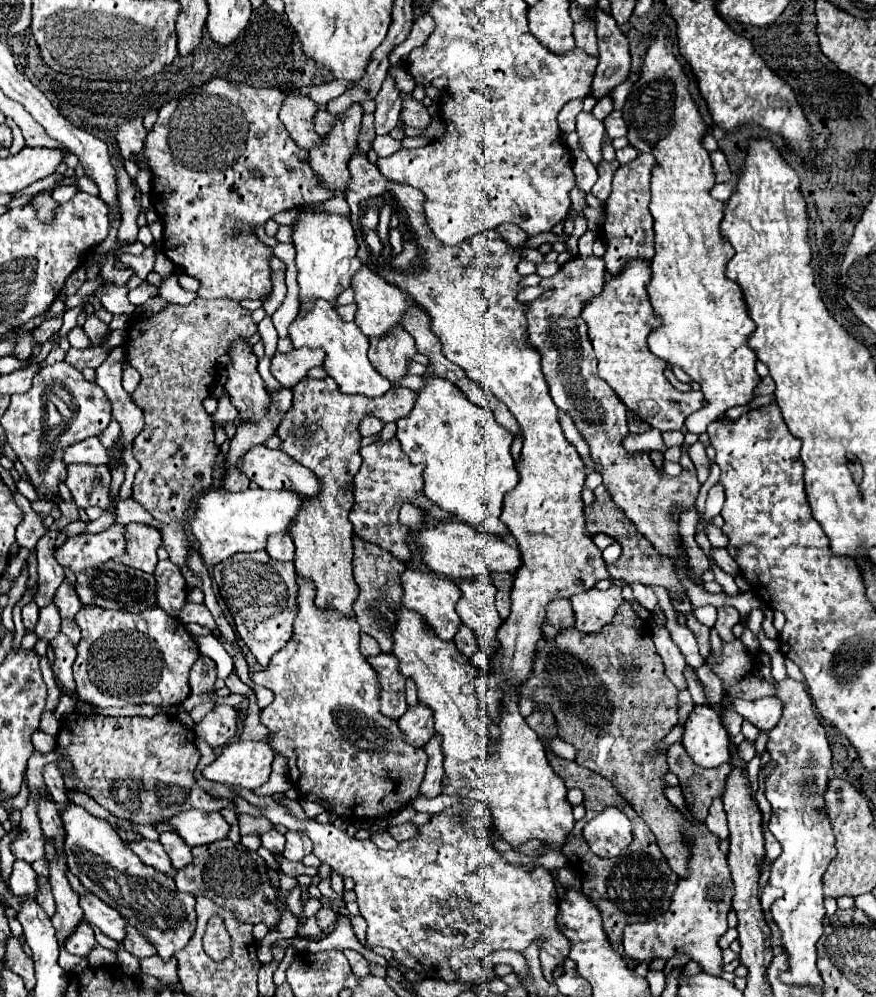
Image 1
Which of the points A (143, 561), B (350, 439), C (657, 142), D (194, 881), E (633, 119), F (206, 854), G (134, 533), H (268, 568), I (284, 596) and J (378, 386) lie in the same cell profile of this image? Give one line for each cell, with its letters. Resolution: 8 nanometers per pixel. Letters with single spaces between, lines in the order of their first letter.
A G
B
C E
D F
H I
J

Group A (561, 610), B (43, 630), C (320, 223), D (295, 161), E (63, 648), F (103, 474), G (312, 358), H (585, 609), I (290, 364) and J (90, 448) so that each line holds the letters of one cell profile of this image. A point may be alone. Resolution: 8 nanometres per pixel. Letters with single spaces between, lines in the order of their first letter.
A
B
C
D
E
F
G I
H
J

